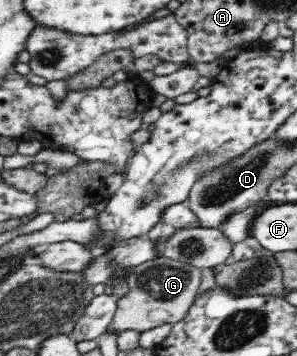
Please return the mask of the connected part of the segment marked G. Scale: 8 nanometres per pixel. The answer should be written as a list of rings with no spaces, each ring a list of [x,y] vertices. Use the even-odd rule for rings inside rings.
[[[162,255],[154,262],[145,262],[131,268],[123,279],[128,291],[117,300],[117,309],[109,331],[133,329],[143,333],[166,323],[173,325],[187,315],[187,310],[191,309],[196,300],[195,295],[200,294],[198,287],[202,282],[202,270]]]

